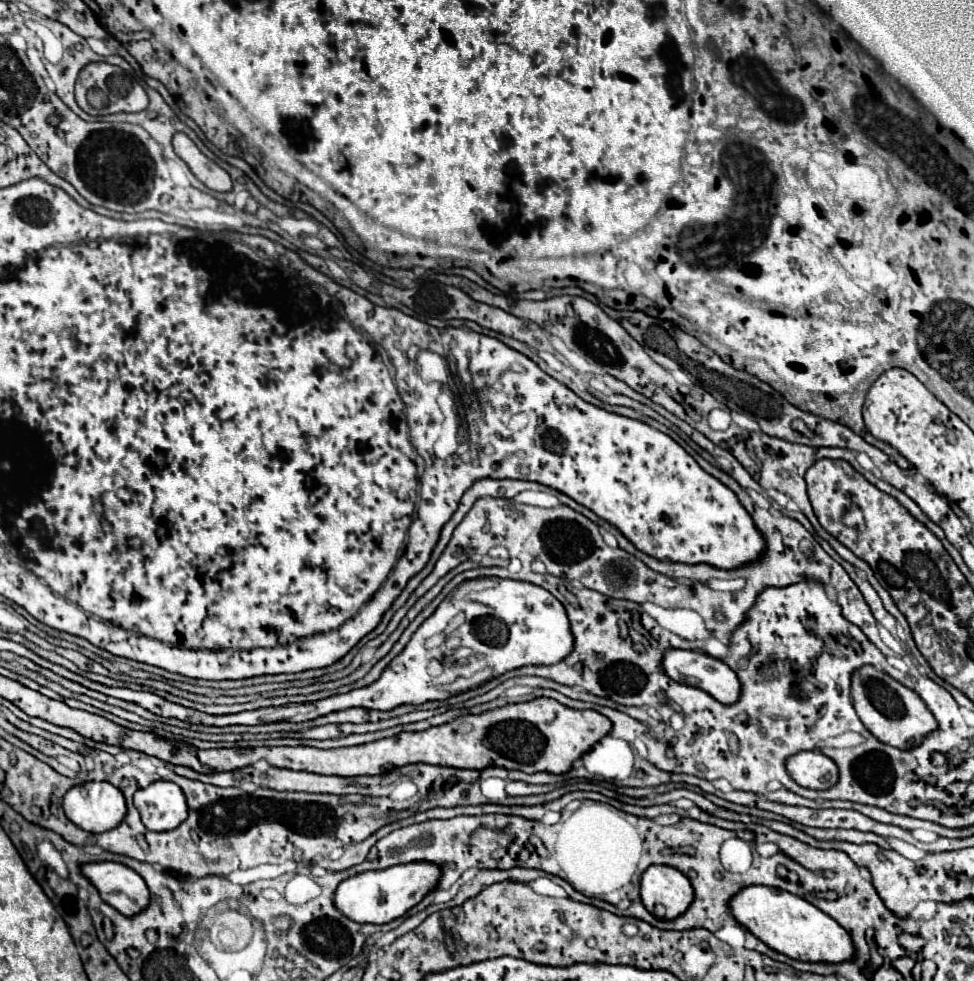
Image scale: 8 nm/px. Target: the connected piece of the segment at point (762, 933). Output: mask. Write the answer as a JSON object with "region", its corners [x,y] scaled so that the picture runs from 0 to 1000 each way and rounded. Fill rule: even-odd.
{"region":[[[768,902],[760,906],[749,916],[747,923],[749,923],[749,931],[762,945],[766,945],[772,953],[776,953],[795,969],[805,971],[813,978],[862,982],[862,980],[873,980],[877,976],[877,963],[873,953],[854,935],[844,931],[825,914],[813,912],[797,904]]]}

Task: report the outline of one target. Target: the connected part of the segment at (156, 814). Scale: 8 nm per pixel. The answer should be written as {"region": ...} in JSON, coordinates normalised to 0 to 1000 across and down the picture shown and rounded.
{"region":[[[158,796],[150,804],[142,804],[138,808],[138,821],[154,847],[181,845],[193,833],[189,808],[175,796]]]}

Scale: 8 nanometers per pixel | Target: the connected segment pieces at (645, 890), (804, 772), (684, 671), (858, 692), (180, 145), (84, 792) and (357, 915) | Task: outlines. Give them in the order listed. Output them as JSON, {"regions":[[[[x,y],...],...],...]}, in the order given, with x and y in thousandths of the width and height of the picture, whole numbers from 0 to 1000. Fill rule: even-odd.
{"regions":[[[[667,882],[657,896],[657,914],[665,929],[669,929],[674,920],[680,920],[684,925],[684,937],[692,937],[708,925],[713,906],[696,886]]],[[[819,766],[807,774],[809,790],[823,802],[850,804],[860,798],[860,782],[856,776],[838,766]]],[[[686,662],[680,670],[680,684],[694,696],[702,696],[708,700],[719,700],[725,706],[729,706],[733,713],[737,713],[739,717],[754,717],[758,713],[758,704],[760,704],[760,696],[758,690],[754,688],[754,684],[741,676],[739,672],[733,672],[721,664],[702,664],[702,662]]],[[[885,678],[877,684],[873,710],[887,741],[901,755],[918,759],[922,764],[934,764],[936,759],[943,759],[955,745],[959,745],[959,741],[963,741],[959,729],[938,704],[916,692],[912,686],[899,684],[897,678]]],[[[181,136],[179,138],[179,154],[181,158],[195,170],[195,174],[218,195],[238,195],[238,182],[236,178],[222,168],[218,162],[214,162],[201,148],[199,144],[189,138],[189,136]]],[[[84,798],[66,810],[68,833],[90,849],[107,849],[117,845],[129,831],[129,817],[123,804],[105,798]]],[[[417,880],[390,888],[374,888],[353,896],[343,908],[343,923],[349,931],[366,941],[400,941],[429,923],[452,896],[452,888],[444,880]]]]}

